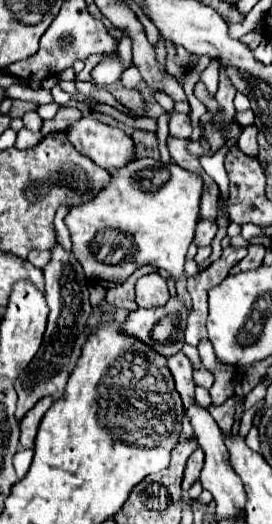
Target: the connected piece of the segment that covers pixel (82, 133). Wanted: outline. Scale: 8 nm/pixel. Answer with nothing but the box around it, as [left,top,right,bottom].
[66,118,134,174]

